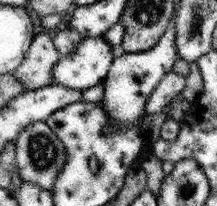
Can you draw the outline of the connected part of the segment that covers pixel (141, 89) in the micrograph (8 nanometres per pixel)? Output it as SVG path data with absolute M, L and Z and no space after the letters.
M171 20L163 36L153 45L153 48L144 52L137 53L118 53L115 56L111 67L108 70L107 76L103 80L103 100L101 105L109 119L115 119L115 122L109 122L103 128L103 132L109 133L119 129L125 129L129 123L142 119L145 111L145 103L149 99L149 95L153 89L159 84L159 81L165 74L173 70L173 65L177 60L180 60L178 49L175 46L175 21Z

